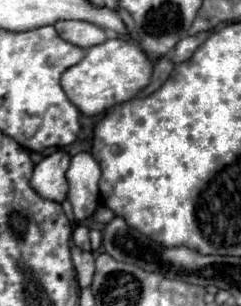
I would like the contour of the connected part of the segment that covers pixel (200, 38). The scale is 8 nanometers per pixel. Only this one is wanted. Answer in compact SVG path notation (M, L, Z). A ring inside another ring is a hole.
M201 31L201 33L197 33L197 35L189 35L189 37L181 39L181 41L175 45L173 53L171 53L173 63L183 63L185 59L189 59L189 57L193 55L193 51L207 39L207 35L209 35L207 31Z

